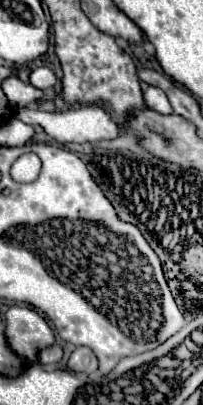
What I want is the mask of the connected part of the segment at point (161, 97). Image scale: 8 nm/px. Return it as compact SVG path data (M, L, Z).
M147 87L147 91L145 91L145 107L153 109L153 111L157 111L161 115L171 115L167 95L157 87Z

